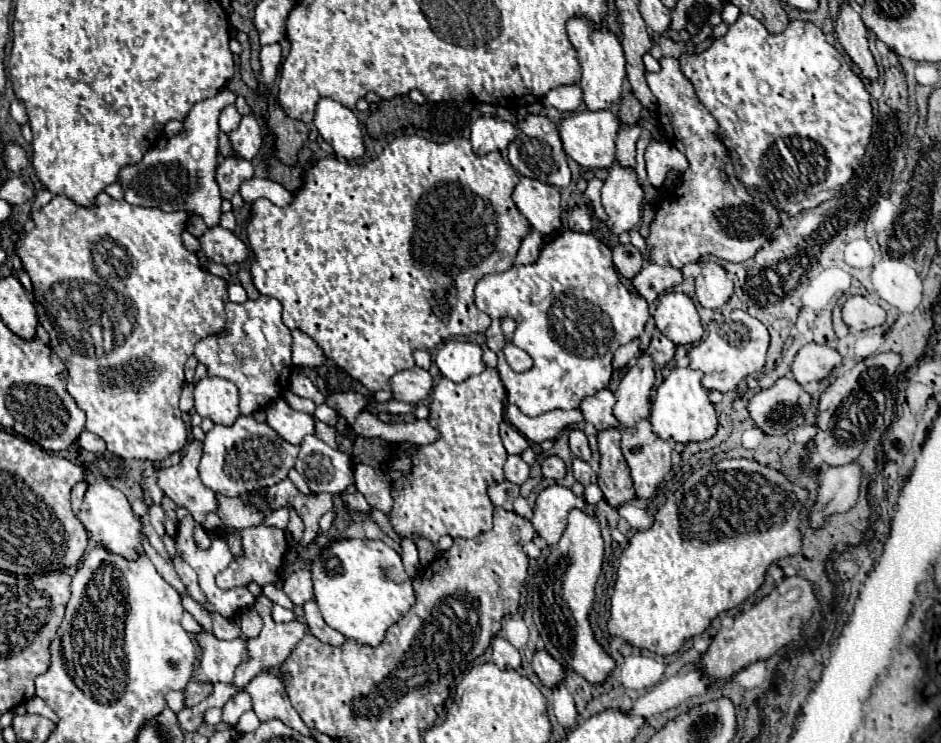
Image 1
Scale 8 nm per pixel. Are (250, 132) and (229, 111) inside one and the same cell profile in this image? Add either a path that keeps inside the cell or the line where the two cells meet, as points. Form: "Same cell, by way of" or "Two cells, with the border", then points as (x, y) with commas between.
Two cells, with the border (229, 135), (234, 130), (236, 130), (236, 128), (238, 128), (238, 126), (240, 125), (242, 115)

